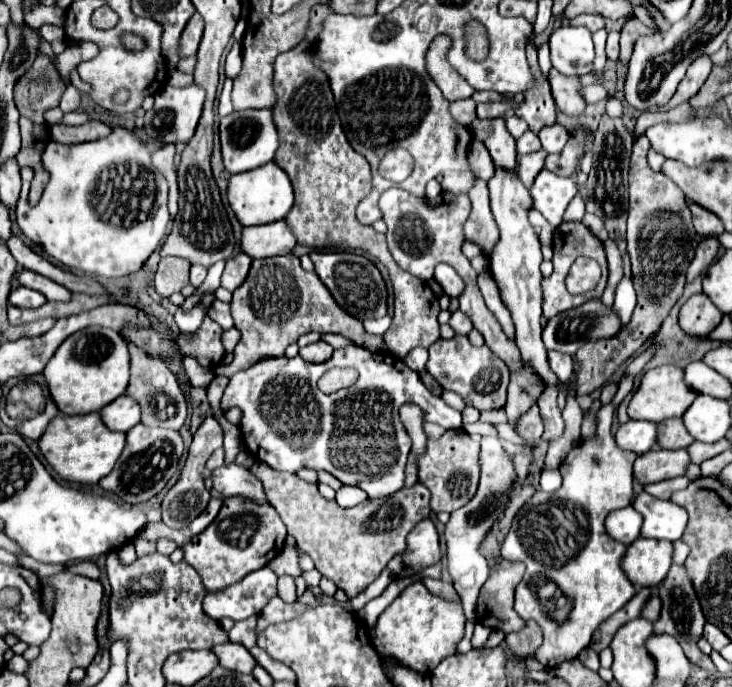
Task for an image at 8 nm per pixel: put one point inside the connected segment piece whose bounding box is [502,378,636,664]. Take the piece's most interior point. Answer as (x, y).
(561, 538)

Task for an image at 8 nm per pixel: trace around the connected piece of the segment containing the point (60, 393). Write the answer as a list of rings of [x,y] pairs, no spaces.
[[[90,326],[68,336],[46,364],[42,376],[48,384],[50,396],[58,410],[64,414],[88,414],[98,412],[108,402],[116,400],[126,392],[128,386],[130,356],[124,338],[100,326]]]

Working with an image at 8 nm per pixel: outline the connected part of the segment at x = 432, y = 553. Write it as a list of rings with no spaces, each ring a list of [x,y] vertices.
[[[430,518],[420,520],[408,534],[408,548],[402,554],[404,566],[408,570],[424,570],[440,562],[440,558],[442,552],[440,552],[440,540],[434,522]]]

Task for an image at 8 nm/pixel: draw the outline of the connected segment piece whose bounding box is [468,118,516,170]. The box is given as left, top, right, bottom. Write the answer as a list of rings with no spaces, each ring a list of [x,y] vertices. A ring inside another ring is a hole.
[[[504,118],[494,120],[474,120],[470,126],[470,132],[474,138],[478,138],[494,158],[494,164],[498,168],[510,168],[516,166],[516,146],[512,134],[506,130]]]

